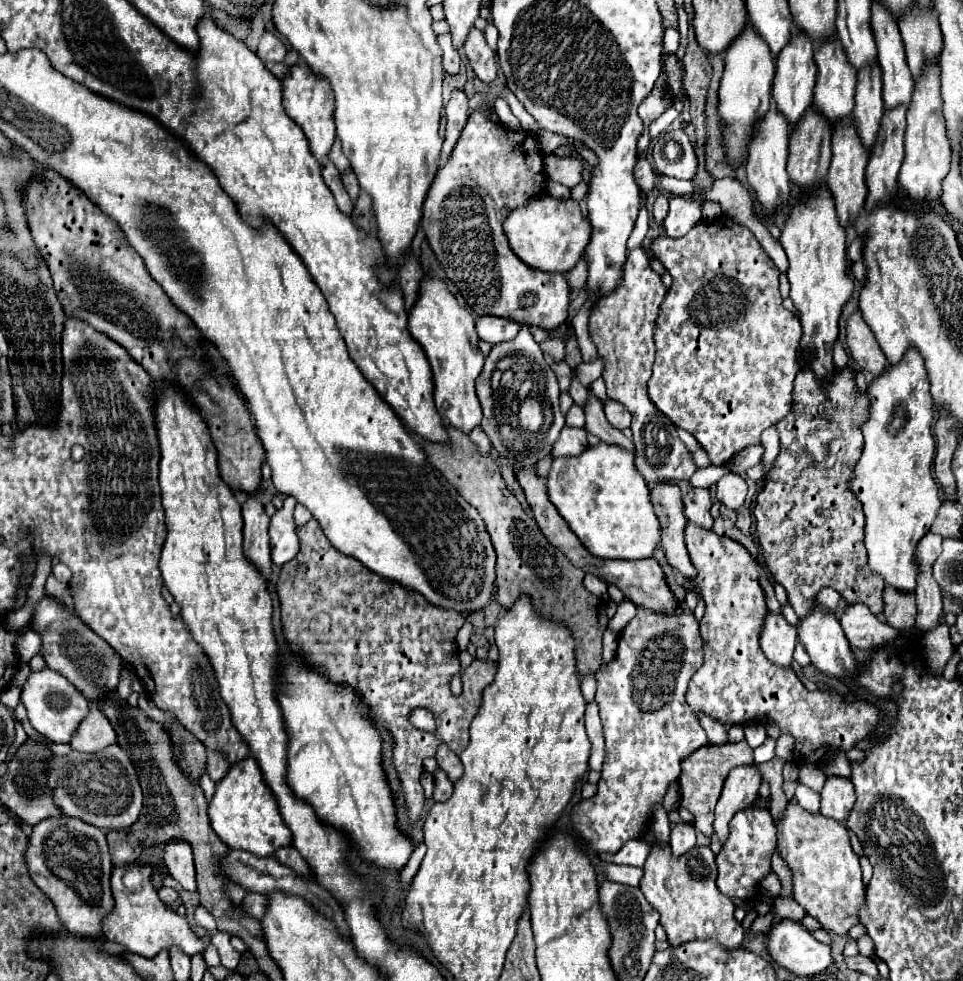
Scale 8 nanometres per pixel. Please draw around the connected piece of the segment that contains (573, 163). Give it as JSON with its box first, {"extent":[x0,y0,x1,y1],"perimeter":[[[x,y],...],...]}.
{"extent":[545,154,583,188],"perimeter":[[[545,154],[545,174],[547,178],[567,186],[567,188],[573,188],[577,186],[583,178],[581,178],[581,162],[575,160],[575,158],[557,158],[553,154]]]}

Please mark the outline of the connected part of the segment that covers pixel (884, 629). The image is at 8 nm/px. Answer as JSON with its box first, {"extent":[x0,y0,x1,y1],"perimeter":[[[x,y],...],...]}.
{"extent":[841,604,899,650],"perimeter":[[[851,604],[843,610],[841,628],[851,646],[861,650],[875,650],[883,644],[893,643],[899,638],[899,632],[889,624],[881,622],[867,606]]]}

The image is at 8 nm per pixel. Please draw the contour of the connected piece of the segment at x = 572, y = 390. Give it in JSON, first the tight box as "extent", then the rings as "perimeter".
{"extent":[569,370,589,406],"perimeter":[[[573,370],[573,376],[571,376],[571,385],[569,388],[569,393],[573,398],[575,404],[580,406],[584,406],[585,402],[587,402],[589,397],[589,390],[585,388],[580,382],[577,377],[577,370]]]}

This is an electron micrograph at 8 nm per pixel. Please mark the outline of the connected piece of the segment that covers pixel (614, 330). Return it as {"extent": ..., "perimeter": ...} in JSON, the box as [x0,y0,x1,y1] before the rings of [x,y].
{"extent":[589,248,697,486],"perimeter":[[[635,248],[627,254],[623,266],[621,284],[599,298],[589,316],[589,334],[599,358],[605,360],[603,380],[607,384],[607,396],[621,402],[633,416],[633,444],[635,444],[635,470],[645,478],[649,486],[659,482],[677,484],[689,480],[697,470],[693,456],[677,436],[677,428],[667,420],[647,398],[647,380],[651,378],[651,366],[655,362],[653,328],[659,306],[665,298],[661,276],[649,268],[649,256],[643,248]]]}

